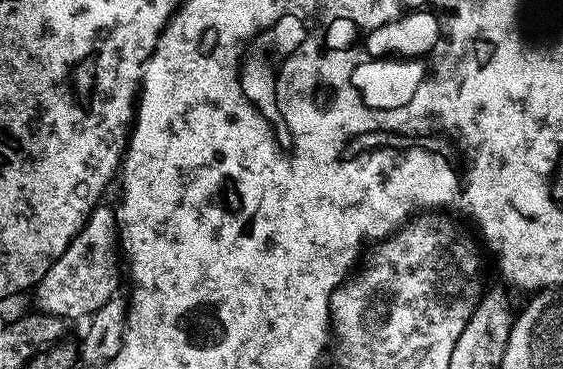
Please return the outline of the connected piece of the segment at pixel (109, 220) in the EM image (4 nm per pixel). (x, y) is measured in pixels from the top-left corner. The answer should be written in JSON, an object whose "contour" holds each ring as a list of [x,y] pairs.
{"contour":[[[106,203],[98,204],[97,208],[90,213],[85,226],[76,233],[63,255],[51,263],[51,267],[43,275],[43,279],[35,286],[37,293],[36,308],[42,313],[49,313],[52,317],[70,319],[69,317],[88,318],[103,303],[107,303],[118,292],[117,289],[117,261],[119,265],[119,249],[117,236],[117,214],[114,206]]]}

